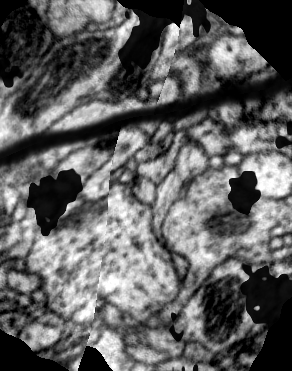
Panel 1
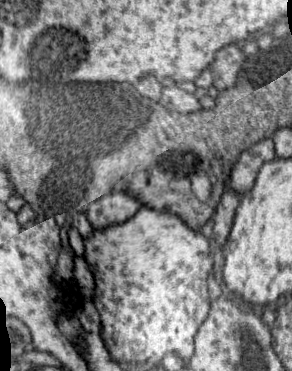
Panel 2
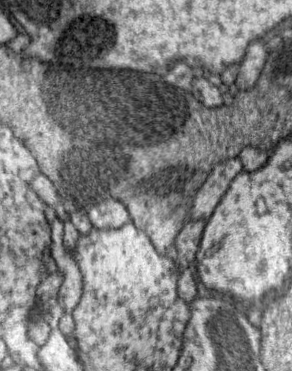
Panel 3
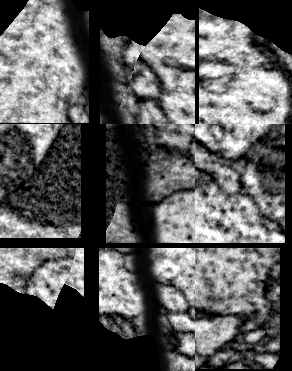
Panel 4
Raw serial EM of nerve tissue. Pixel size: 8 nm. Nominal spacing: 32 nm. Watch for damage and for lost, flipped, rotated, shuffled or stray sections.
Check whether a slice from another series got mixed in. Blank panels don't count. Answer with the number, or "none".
1

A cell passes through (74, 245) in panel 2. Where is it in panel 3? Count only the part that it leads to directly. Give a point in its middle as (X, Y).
(70, 231)

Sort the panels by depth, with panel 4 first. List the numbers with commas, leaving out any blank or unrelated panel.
4, 3, 2

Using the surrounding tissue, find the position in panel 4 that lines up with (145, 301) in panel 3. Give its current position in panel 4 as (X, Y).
(212, 227)

